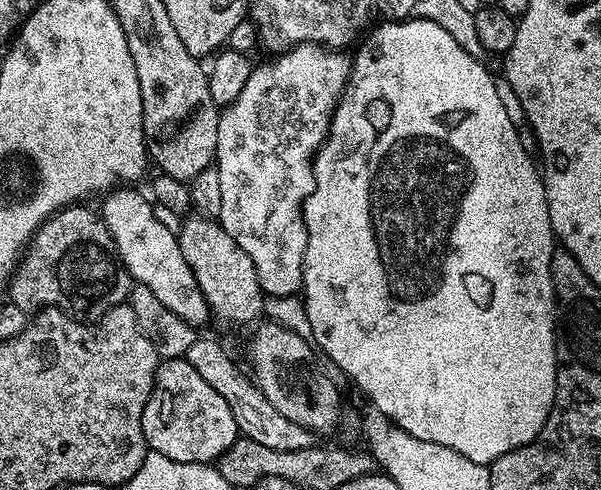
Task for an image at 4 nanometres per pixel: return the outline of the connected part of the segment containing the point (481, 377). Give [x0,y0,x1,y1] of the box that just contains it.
[301,18,557,466]

